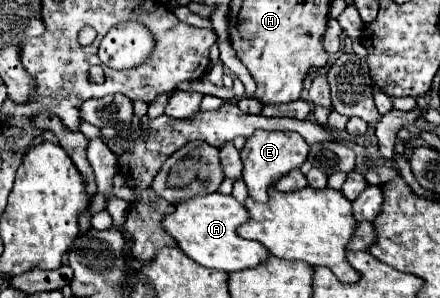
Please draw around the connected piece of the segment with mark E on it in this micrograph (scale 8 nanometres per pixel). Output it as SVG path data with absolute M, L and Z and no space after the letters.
M257 130L241 150L243 160L243 182L247 184L249 198L255 202L267 202L269 200L269 188L287 172L293 168L299 168L309 154L309 144L297 134L297 132L265 132Z

